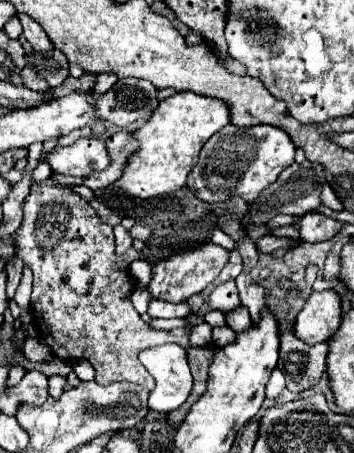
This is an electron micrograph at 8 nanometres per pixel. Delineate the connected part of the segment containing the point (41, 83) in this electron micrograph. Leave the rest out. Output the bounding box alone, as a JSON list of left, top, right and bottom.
[21,65,49,91]

